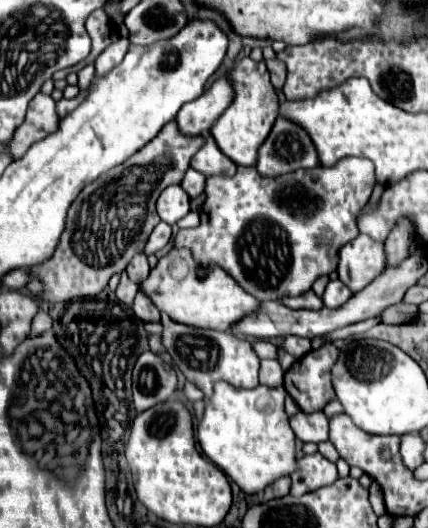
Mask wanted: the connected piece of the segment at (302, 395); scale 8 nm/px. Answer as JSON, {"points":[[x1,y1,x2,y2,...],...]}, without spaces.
{"points":[[327,343,319,349,311,349,307,355,303,355,301,359,297,359,291,365,291,371,285,373,285,389,295,399,295,403,301,407,301,411,305,411,305,413,321,411,327,401,335,399,335,391,331,387,331,367,337,361,337,353,339,353,339,349,331,343]]}

